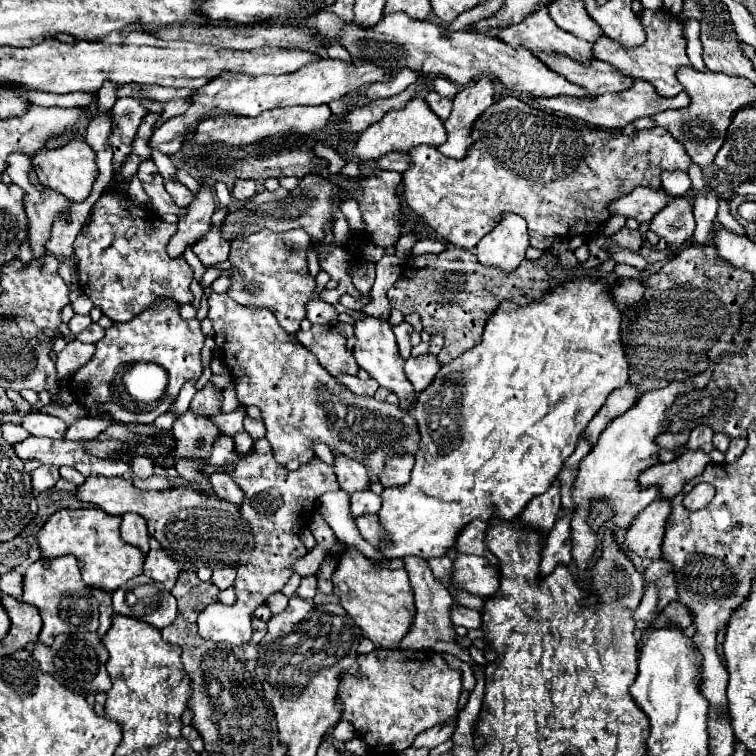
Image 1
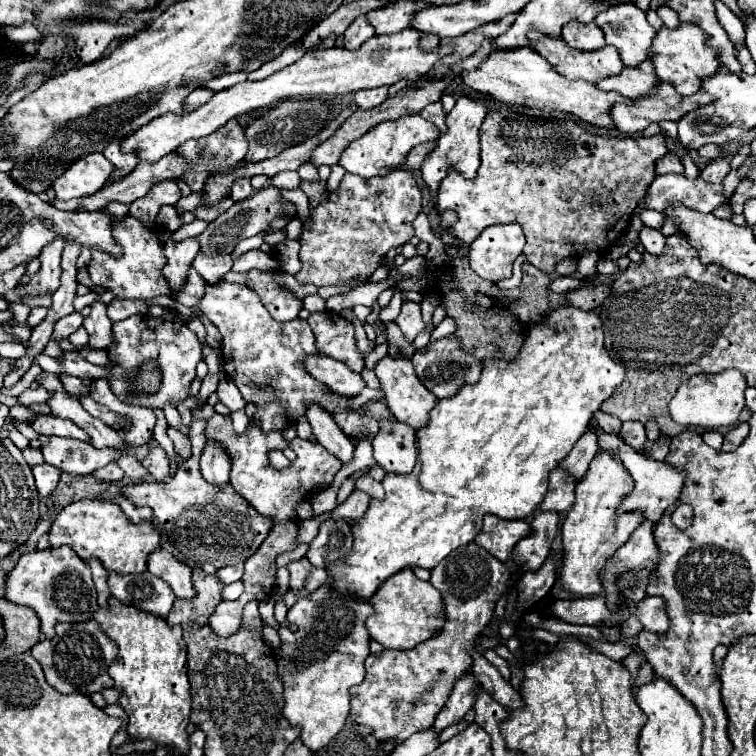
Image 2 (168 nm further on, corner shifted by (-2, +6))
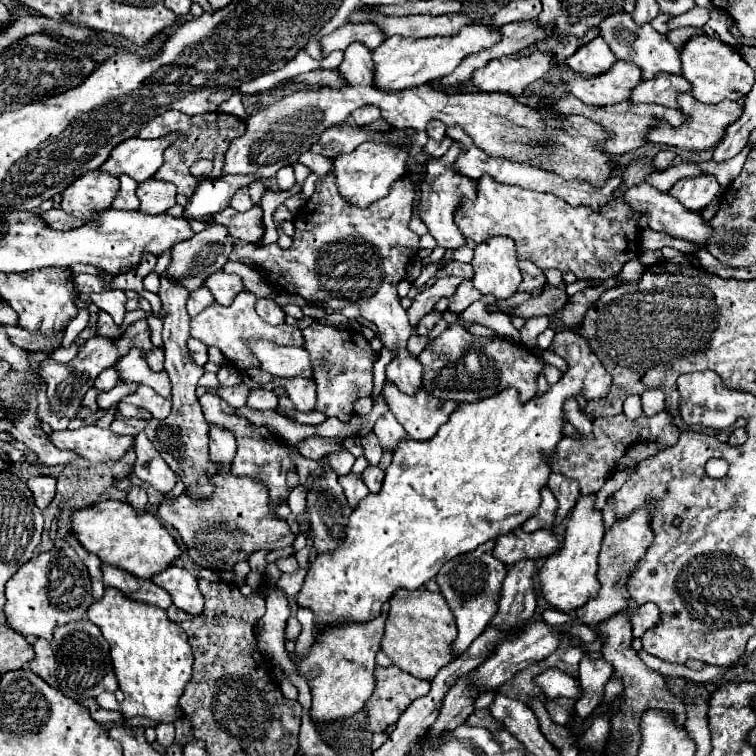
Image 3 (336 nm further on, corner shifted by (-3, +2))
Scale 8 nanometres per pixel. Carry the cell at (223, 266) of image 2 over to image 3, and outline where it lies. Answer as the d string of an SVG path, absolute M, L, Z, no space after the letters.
M222 271L208 277L204 281L204 285L210 289L210 293L216 297L216 303L220 303L220 305L230 305L234 301L234 297L240 291L244 291L242 279L238 275L228 275Z

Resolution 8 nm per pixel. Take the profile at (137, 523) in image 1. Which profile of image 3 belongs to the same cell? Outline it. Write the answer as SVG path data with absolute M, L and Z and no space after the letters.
M132 487L128 491L128 497L126 501L136 509L136 511L144 511L146 509L146 503L148 503L148 497L146 497L146 489L144 487Z

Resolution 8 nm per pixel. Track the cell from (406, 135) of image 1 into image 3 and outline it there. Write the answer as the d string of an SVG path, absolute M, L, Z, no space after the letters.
M394 129L392 133L388 133L384 143L362 143L356 151L336 157L334 175L336 175L338 193L344 197L344 201L356 207L368 207L374 201L382 199L388 193L390 185L406 173L406 155L400 141L408 141L408 139L412 141L414 135L408 135L408 131Z

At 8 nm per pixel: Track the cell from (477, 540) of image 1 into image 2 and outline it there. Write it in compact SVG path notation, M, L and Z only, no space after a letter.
M487 515L483 519L481 533L475 537L475 543L487 549L499 561L507 561L517 541L529 531L525 521L503 521L495 515Z

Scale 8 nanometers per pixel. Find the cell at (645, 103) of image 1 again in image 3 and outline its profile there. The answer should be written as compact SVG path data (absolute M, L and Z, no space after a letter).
M682 93L680 95L680 111L684 115L688 115L688 123L682 125L682 127L670 127L666 125L664 121L658 121L650 133L648 133L648 141L652 143L662 143L662 145L670 145L670 147L680 147L680 149L686 149L686 151L706 151L706 149L714 149L728 125L732 125L734 121L738 121L742 117L742 105L738 101L730 101L730 99L724 99L716 105L706 105L706 103L700 103L696 101L690 93Z

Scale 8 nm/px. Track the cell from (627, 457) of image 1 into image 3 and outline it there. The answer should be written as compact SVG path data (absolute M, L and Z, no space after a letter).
M594 495L580 497L568 519L566 537L564 537L564 545L562 545L560 553L548 557L546 563L542 565L542 569L538 571L538 583L540 583L542 595L552 607L566 613L572 609L580 609L592 597L596 597L596 593L600 589L600 583L596 577L598 553L602 547L604 533L606 533L606 529L602 525L602 513L594 509Z

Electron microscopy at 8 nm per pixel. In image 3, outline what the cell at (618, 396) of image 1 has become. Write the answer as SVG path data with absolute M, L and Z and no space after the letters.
M552 473L552 477L548 479L548 489L554 493L554 497L558 501L554 525L560 525L568 517L568 513L572 511L572 507L576 505L578 497L580 497L578 483L560 473Z

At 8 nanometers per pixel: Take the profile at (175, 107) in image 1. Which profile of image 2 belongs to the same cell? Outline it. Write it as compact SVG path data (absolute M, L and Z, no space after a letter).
M195 89L187 101L183 103L183 111L193 111L197 107L201 107L205 101L209 101L213 97L213 91L207 91L207 89Z

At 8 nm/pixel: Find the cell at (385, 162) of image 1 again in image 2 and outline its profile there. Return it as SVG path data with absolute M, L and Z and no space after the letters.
M433 141L433 143L423 143L423 145L413 147L413 149L409 151L409 155L407 155L407 159L405 159L405 165L403 165L403 167L411 169L411 171L419 171L419 169L421 169L421 165L423 165L425 155L427 155L433 147L435 147L435 141Z

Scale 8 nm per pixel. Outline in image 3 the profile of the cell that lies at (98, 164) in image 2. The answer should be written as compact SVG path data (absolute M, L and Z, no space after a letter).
M94 169L62 191L60 207L68 215L80 217L82 221L90 221L92 213L102 213L110 209L118 189L120 181L116 177Z

